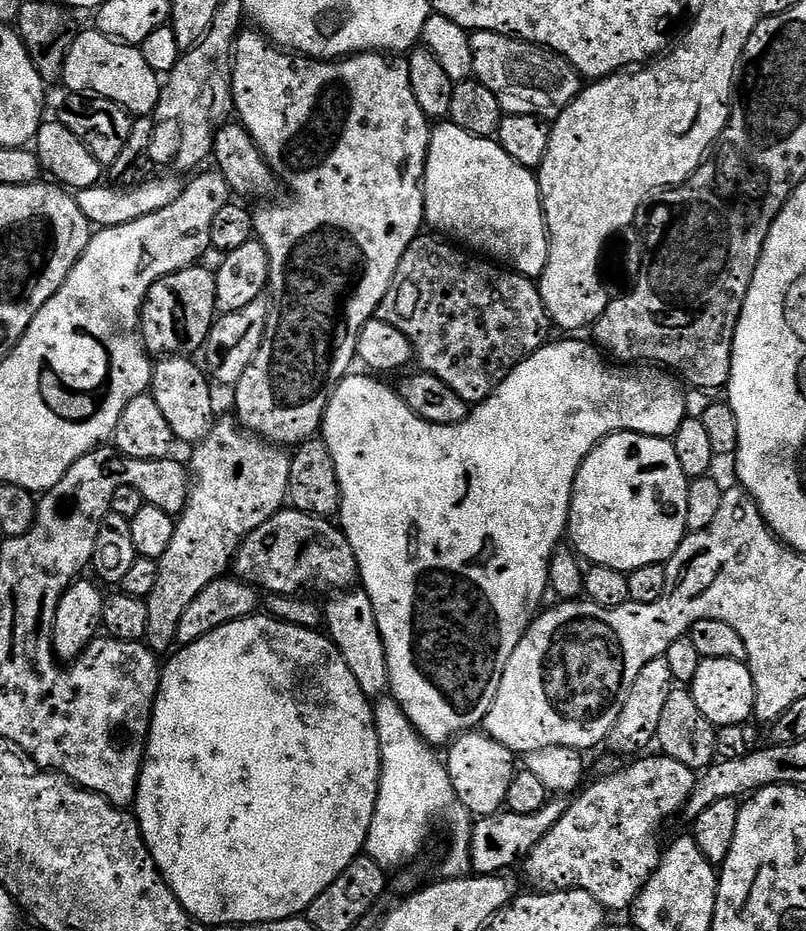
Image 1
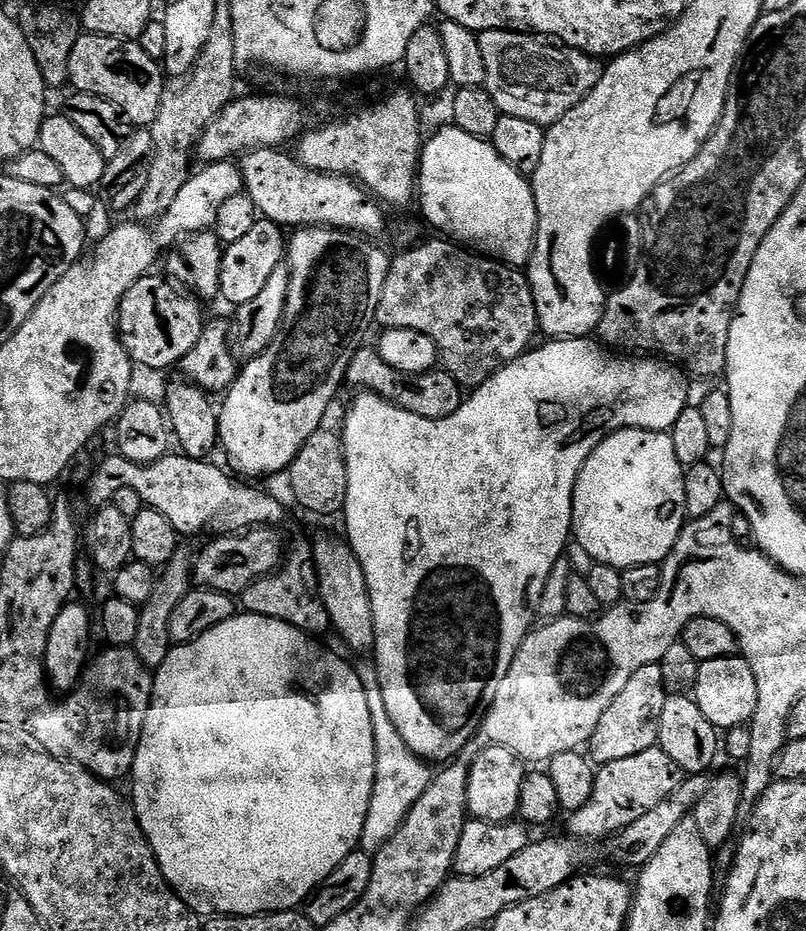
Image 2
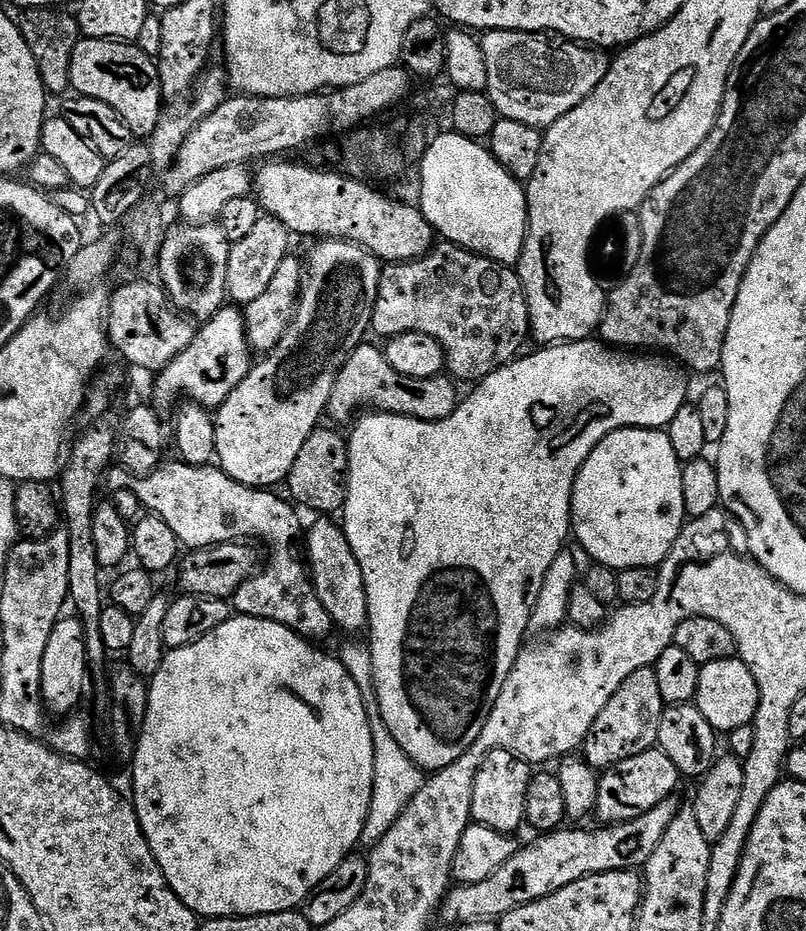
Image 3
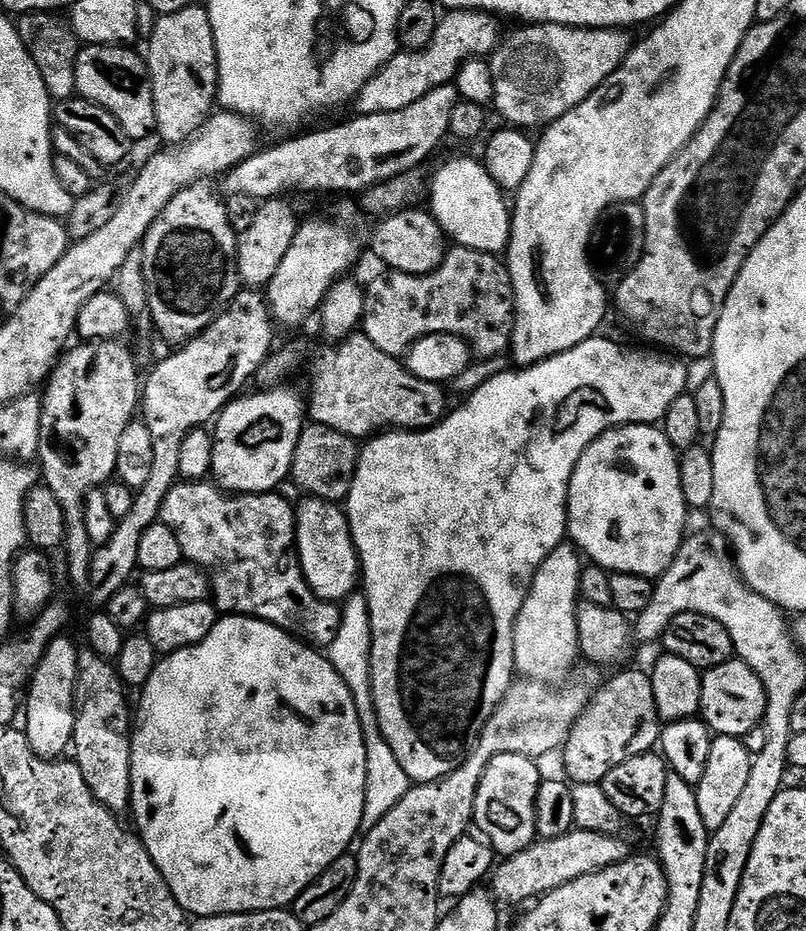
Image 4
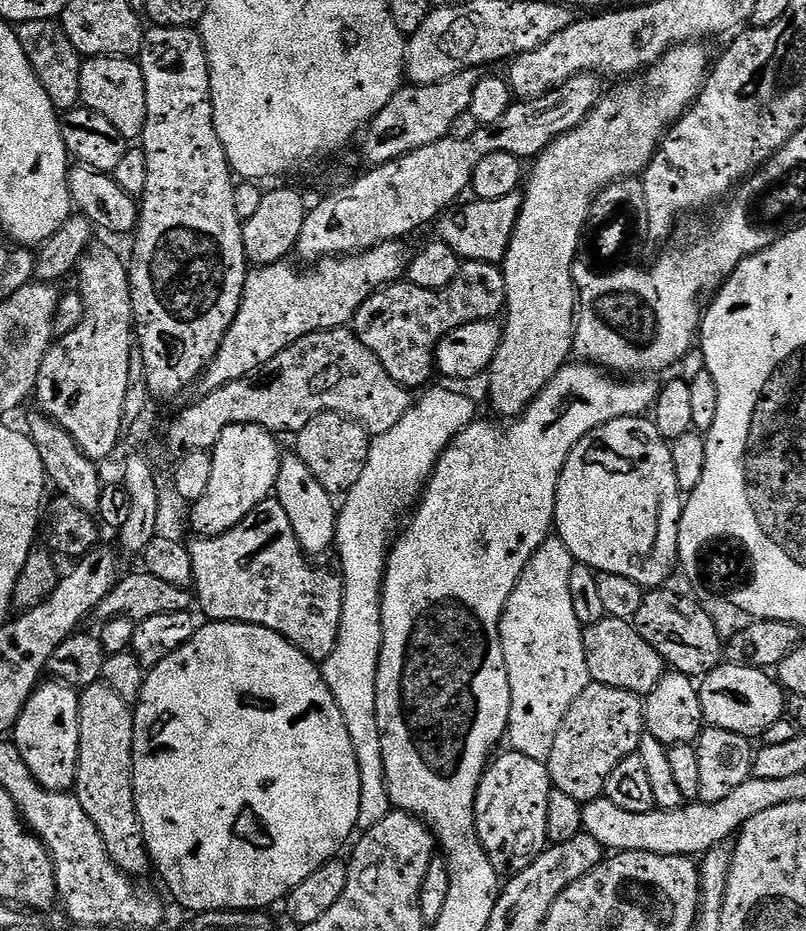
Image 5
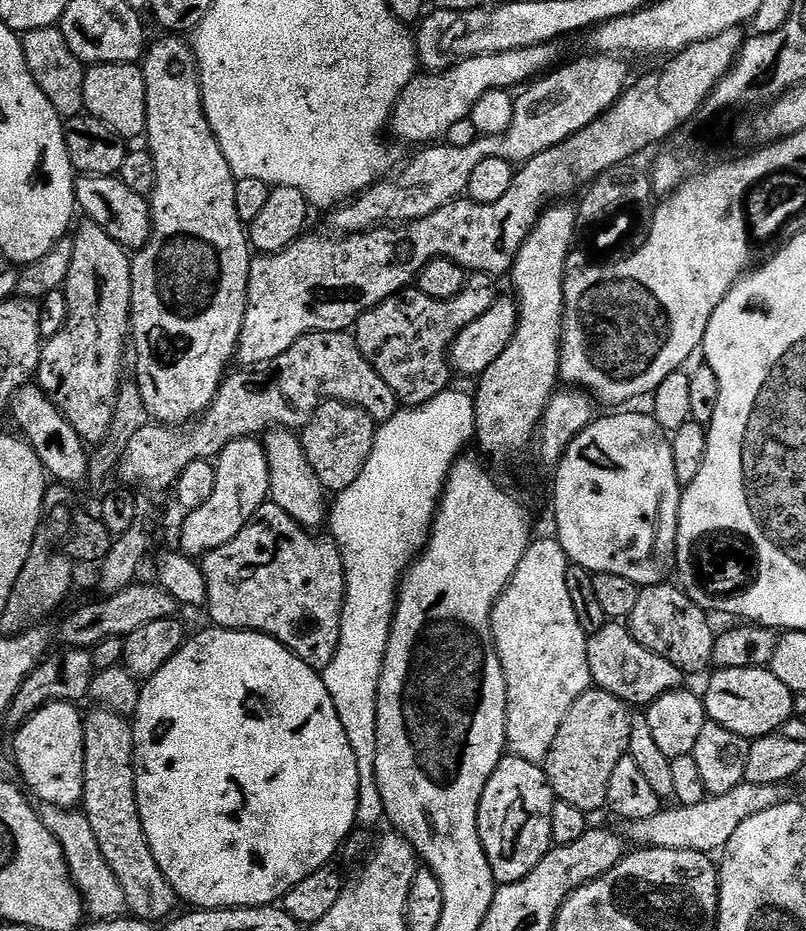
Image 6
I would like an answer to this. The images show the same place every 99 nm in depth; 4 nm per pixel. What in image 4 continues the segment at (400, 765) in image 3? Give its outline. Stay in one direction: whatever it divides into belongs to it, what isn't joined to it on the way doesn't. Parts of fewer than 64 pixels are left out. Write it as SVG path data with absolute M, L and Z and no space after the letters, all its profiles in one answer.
M345 615L340 622L338 638L327 649L326 655L332 665L340 671L341 678L352 691L354 706L358 712L362 734L366 746L366 806L362 810L361 833L374 830L398 802L406 795L410 787L408 775L402 766L398 766L398 758L394 758L394 750L380 733L378 718L372 720L376 711L372 701L372 626L367 619L359 620L356 616Z

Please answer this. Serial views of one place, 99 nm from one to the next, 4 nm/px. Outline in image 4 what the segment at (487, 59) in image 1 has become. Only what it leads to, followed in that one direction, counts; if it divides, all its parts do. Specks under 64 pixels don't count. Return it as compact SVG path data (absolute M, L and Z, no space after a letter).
M534 24L521 28L524 29L514 33L510 40L505 39L490 57L496 95L494 108L508 119L505 121L509 125L520 130L539 129L574 110L574 106L598 90L620 68L630 51L629 33L619 28L572 28L568 24Z

